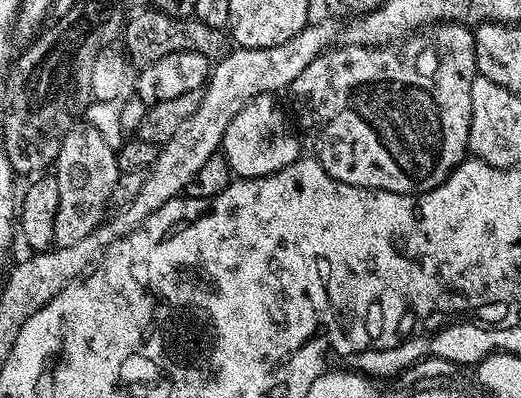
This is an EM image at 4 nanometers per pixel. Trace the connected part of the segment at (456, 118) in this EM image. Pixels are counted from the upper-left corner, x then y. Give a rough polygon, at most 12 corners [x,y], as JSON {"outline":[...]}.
{"outline":[[474,30],[442,90],[390,48],[335,45],[288,87],[344,184],[439,186],[468,154]]}

